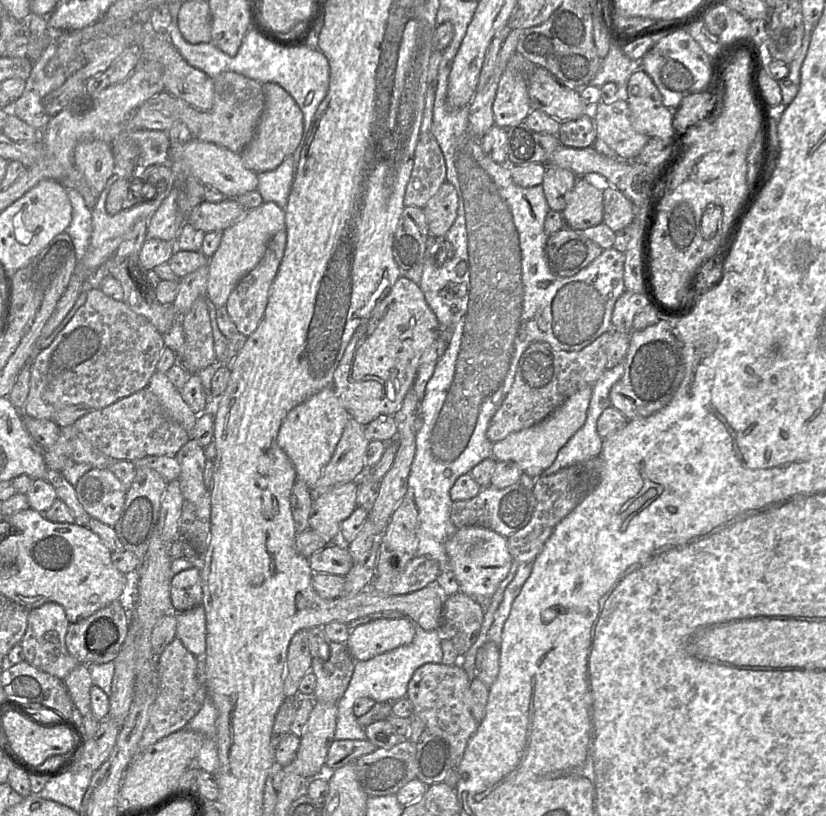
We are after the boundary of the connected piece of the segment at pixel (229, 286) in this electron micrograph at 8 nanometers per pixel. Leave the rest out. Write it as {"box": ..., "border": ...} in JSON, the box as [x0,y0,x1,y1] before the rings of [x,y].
{"box":[207,202,285,308],"border":[[[263,202],[259,207],[248,210],[239,221],[222,232],[220,245],[207,265],[207,297],[217,308],[226,305],[238,282],[256,267],[270,239],[282,229],[285,229],[284,210],[274,202]]]}

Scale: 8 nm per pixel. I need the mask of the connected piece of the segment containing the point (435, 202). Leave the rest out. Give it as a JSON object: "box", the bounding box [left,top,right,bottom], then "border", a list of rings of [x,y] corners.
{"box":[422,181,458,238],"border":[[[445,181],[422,208],[431,236],[444,238],[457,217],[458,205],[455,187]]]}

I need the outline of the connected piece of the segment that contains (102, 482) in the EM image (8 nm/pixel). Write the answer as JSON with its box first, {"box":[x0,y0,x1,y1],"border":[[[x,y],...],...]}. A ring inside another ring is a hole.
{"box":[75,468,127,527],"border":[[[92,468],[79,479],[75,489],[80,504],[91,518],[114,527],[127,491],[110,469]]]}

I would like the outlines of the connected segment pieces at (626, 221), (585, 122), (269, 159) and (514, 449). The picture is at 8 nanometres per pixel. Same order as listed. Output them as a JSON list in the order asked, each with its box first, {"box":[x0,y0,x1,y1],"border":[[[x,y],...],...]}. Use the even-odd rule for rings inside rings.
[{"box":[603,185,635,231],"border":[[[609,185],[603,190],[603,223],[612,231],[626,227],[635,219],[635,206],[617,188]]]},{"box":[558,110,596,148],"border":[[[592,110],[575,120],[561,122],[558,139],[564,146],[585,148],[593,146],[596,139],[596,125]]]},{"box":[240,83,303,173],"border":[[[262,83],[265,107],[248,146],[240,153],[245,166],[255,173],[271,171],[291,156],[303,139],[303,113],[293,97],[281,86]]]},{"box":[491,387,592,478],"border":[[[592,387],[584,388],[568,397],[546,419],[529,428],[509,434],[503,440],[492,444],[491,457],[496,461],[512,461],[523,473],[538,478],[554,462],[558,451],[582,427],[586,420]]]}]

